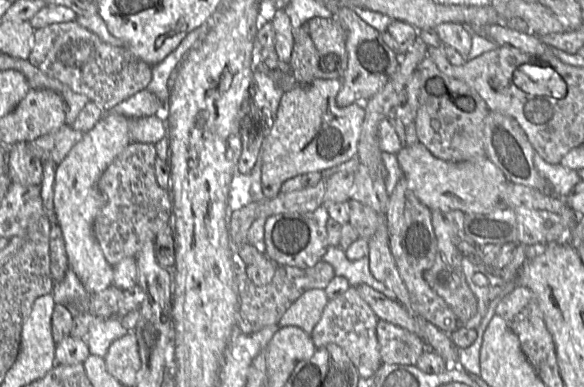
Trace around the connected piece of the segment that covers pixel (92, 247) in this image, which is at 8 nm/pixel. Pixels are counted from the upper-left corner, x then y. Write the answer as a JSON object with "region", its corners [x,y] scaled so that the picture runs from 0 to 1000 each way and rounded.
{"region":[[[182,287],[164,323],[151,341],[144,344],[140,359],[122,382],[110,411],[98,426],[92,473],[92,545],[111,625],[111,649],[118,693],[135,718],[151,760],[176,752],[193,729],[193,693],[182,672],[159,599],[159,574],[182,525],[182,509],[168,486],[168,465],[178,439],[221,372],[267,372],[283,354],[286,354],[286,323],[281,305],[274,305],[267,297],[216,302]]]}

